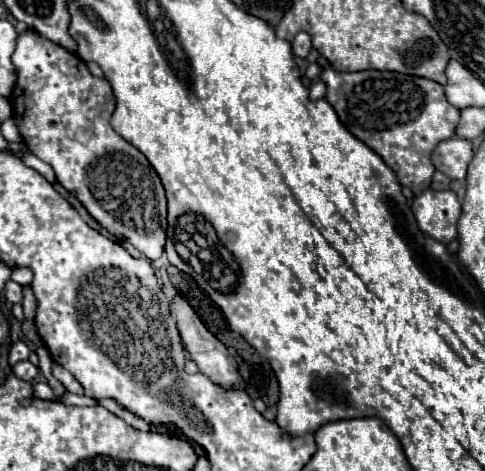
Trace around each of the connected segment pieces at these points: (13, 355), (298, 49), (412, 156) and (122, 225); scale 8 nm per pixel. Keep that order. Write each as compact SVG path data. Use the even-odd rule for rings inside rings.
M16 342L16 344L10 348L8 362L14 366L14 364L20 362L20 360L28 360L28 354L30 354L30 348L28 348L24 342Z
M298 32L296 38L292 40L292 50L294 50L296 56L306 58L308 52L312 50L312 40L310 40L310 36L308 36L306 32Z
M330 66L320 74L320 80L328 86L326 100L332 104L336 114L340 116L342 124L364 144L368 144L376 154L382 156L382 160L396 172L398 182L402 186L410 186L412 182L412 192L420 196L424 190L430 188L430 180L434 174L432 166L432 150L442 142L454 136L458 120L460 120L460 110L452 106L446 96L444 88L428 78L420 76L408 76L408 74L398 74L398 72L380 72L380 70L364 70L364 72L338 72Z
M26 30L18 36L18 46L12 56L12 62L18 70L18 80L10 102L14 108L14 120L30 152L54 168L58 182L70 194L74 188L74 196L84 204L88 214L102 228L106 228L118 240L128 240L146 258L160 258L164 252L168 226L164 188L146 156L122 136L118 136L110 126L108 118L114 110L114 94L110 84L104 78L94 78L76 54L38 36L32 30Z

